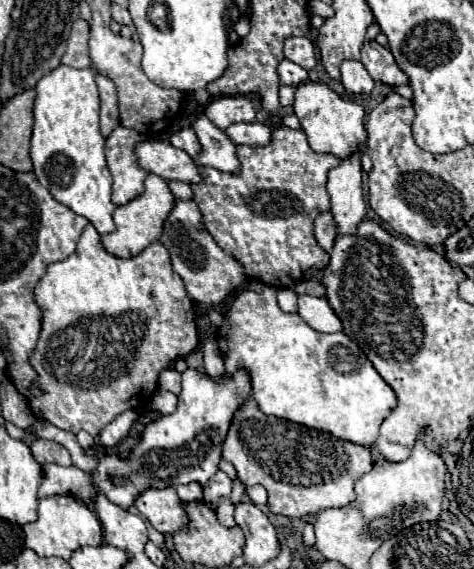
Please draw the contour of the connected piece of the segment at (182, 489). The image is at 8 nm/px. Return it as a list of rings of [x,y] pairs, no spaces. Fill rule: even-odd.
[[[191,482],[191,484],[185,484],[185,486],[177,486],[177,494],[183,502],[201,502],[203,488],[201,488],[201,484]]]

